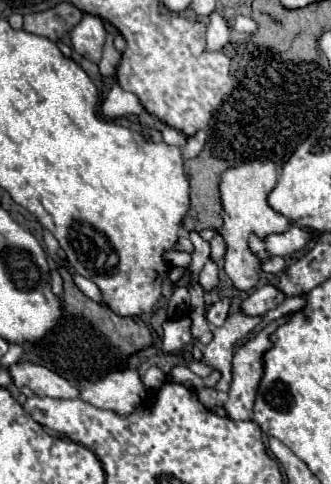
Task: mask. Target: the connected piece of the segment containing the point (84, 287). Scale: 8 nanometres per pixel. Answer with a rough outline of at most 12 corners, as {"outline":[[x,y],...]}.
{"outline":[[72,273],[74,283],[86,297],[100,301],[100,289],[90,279]]}

